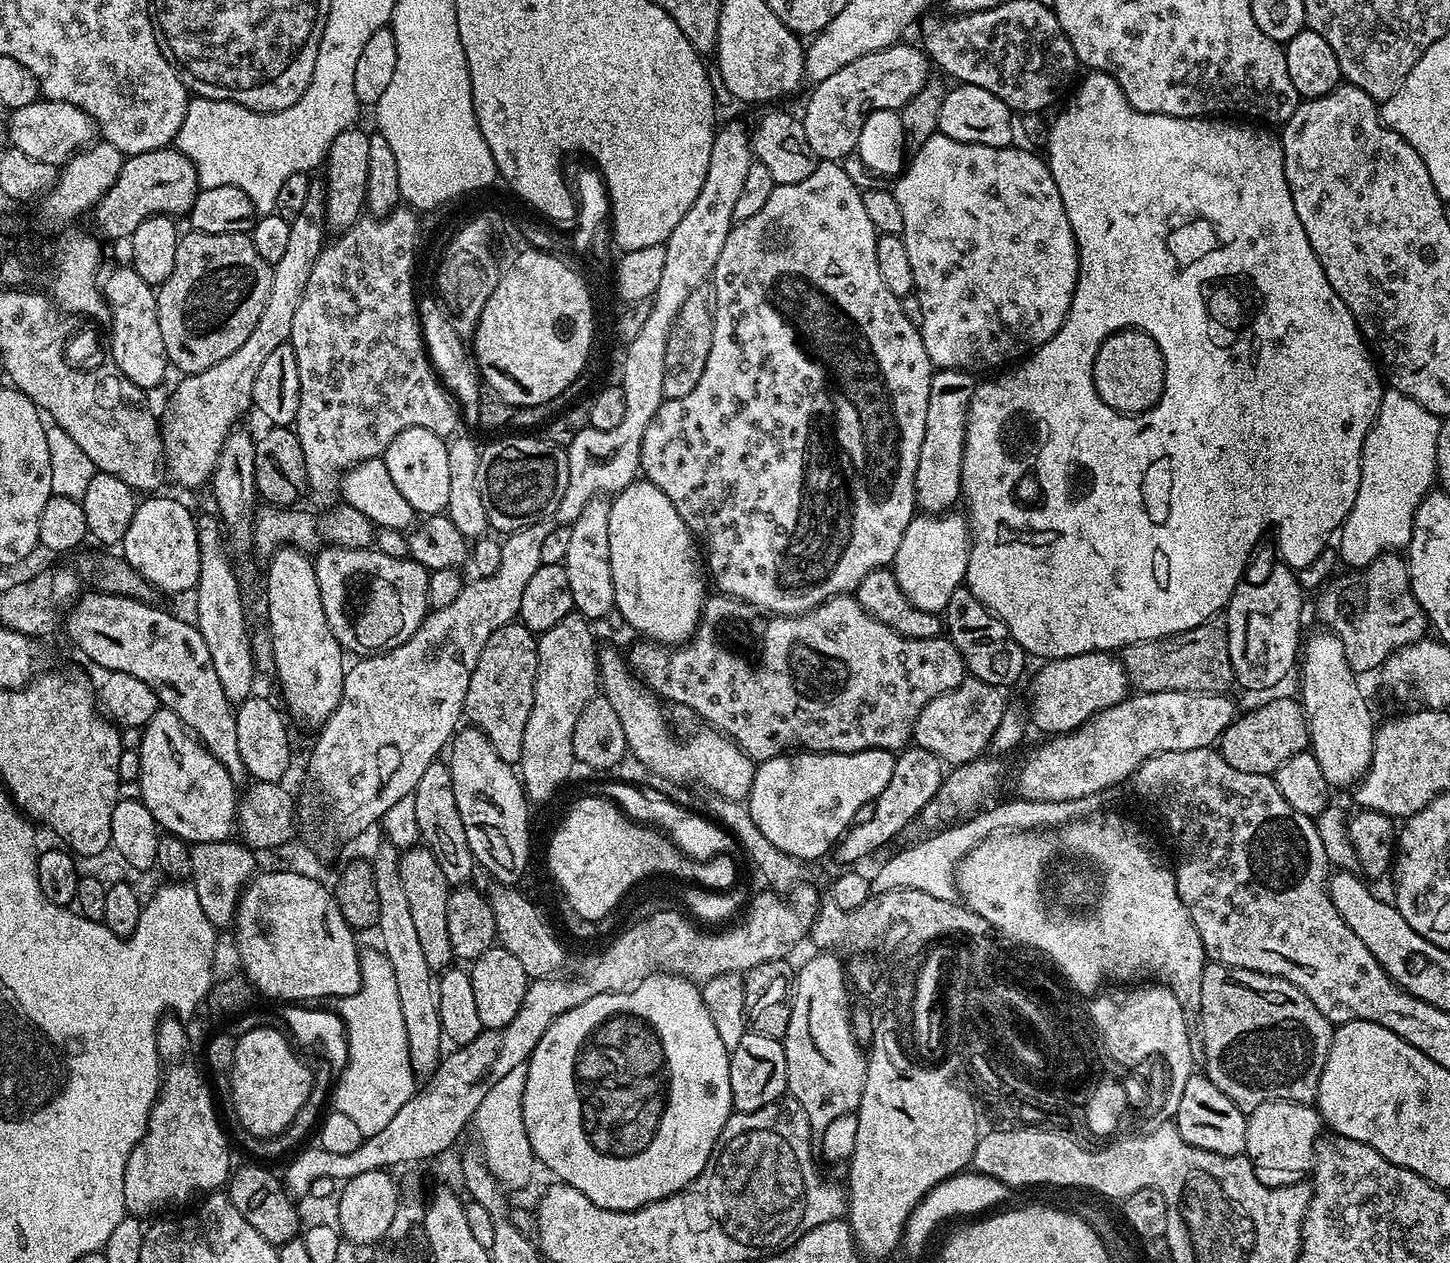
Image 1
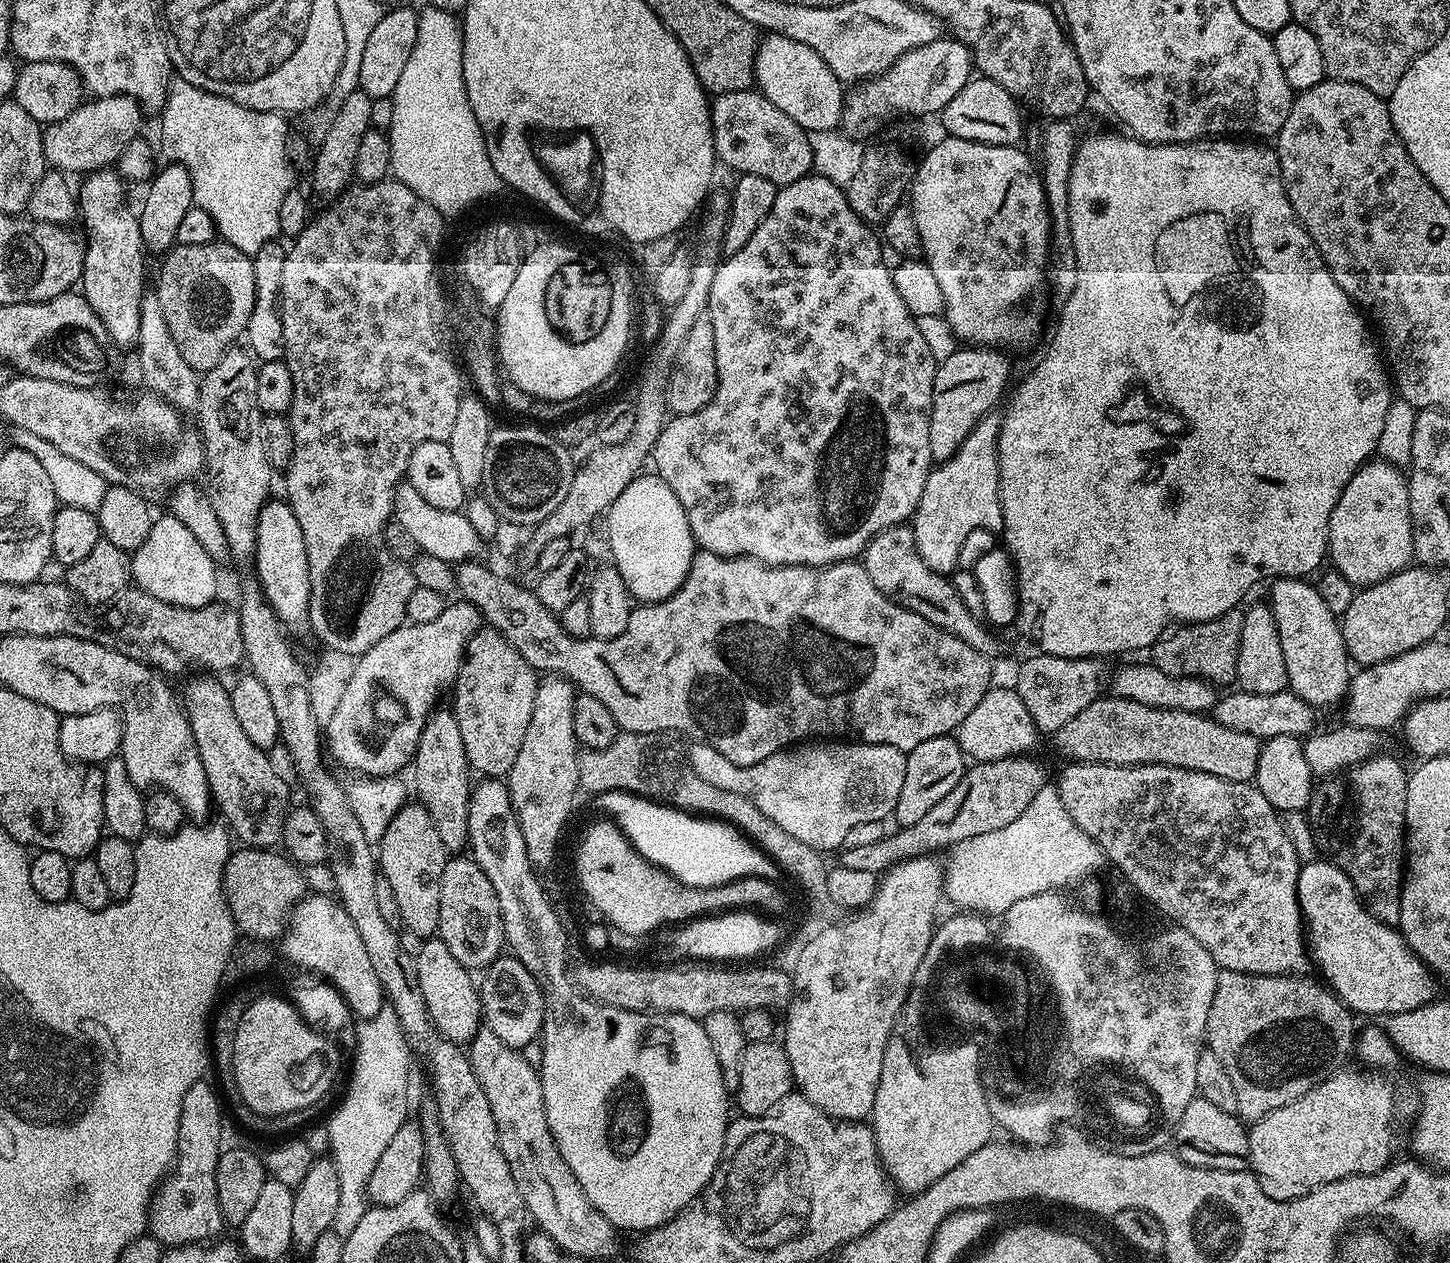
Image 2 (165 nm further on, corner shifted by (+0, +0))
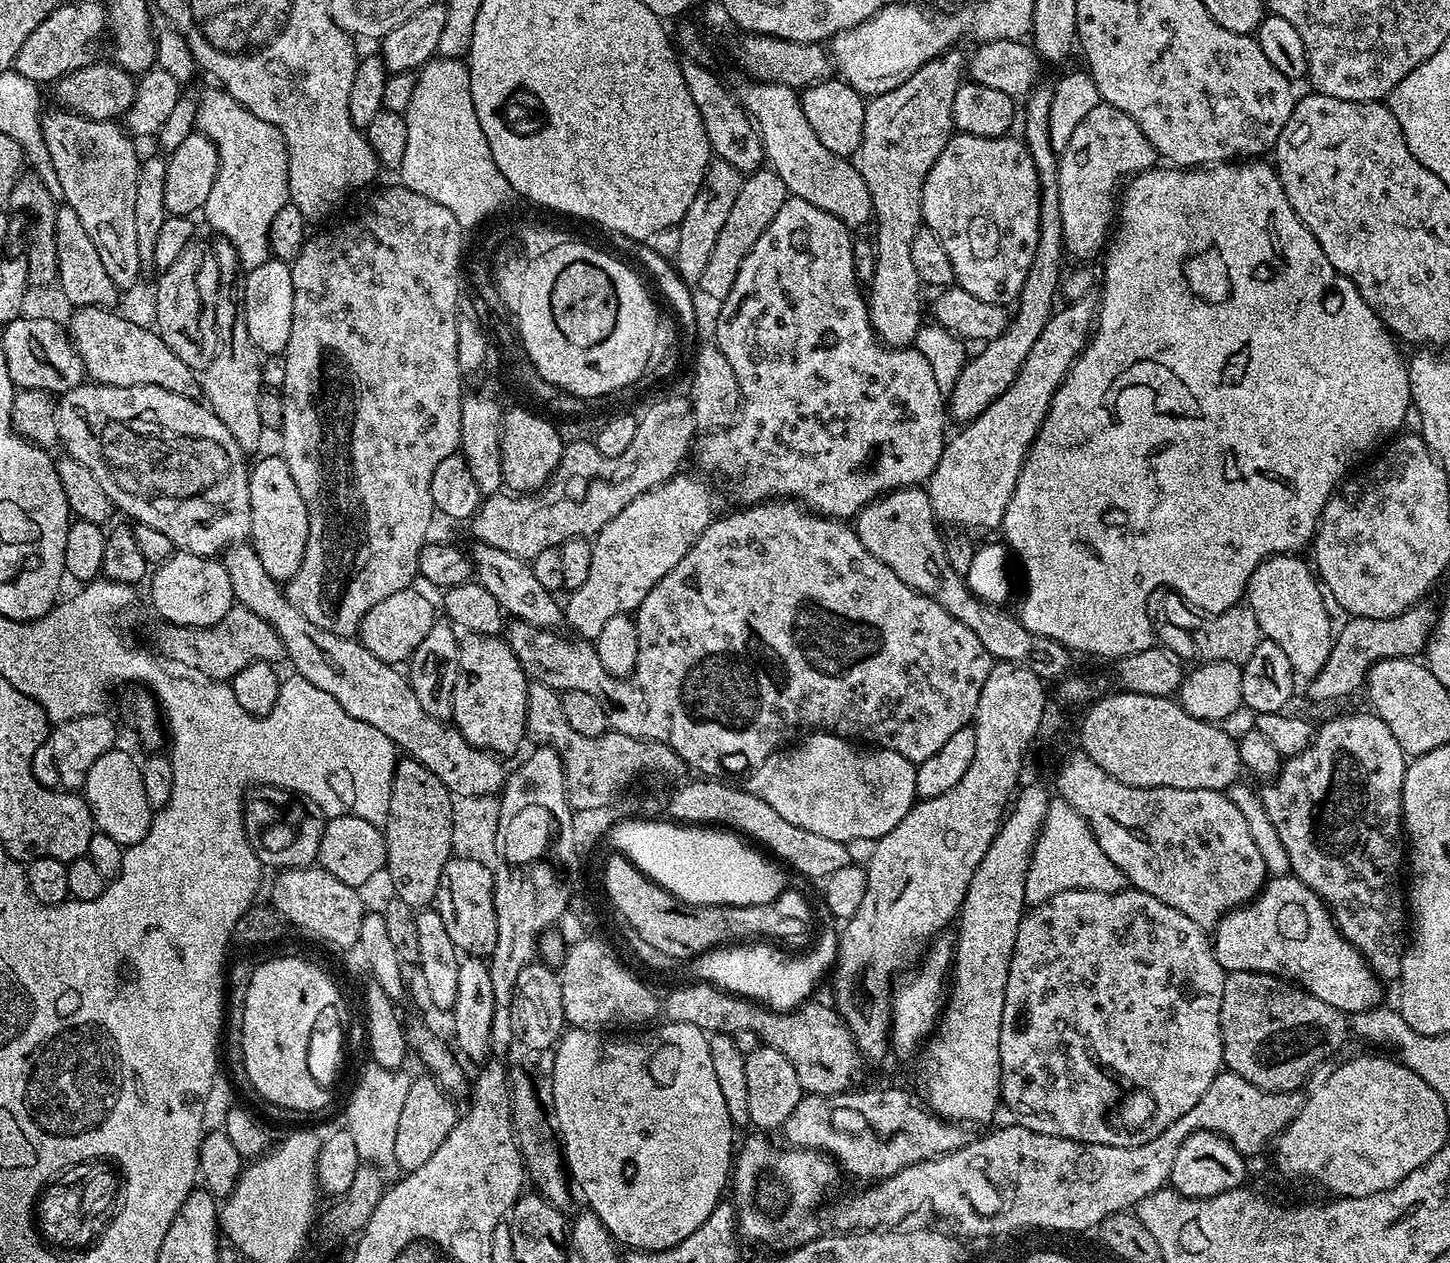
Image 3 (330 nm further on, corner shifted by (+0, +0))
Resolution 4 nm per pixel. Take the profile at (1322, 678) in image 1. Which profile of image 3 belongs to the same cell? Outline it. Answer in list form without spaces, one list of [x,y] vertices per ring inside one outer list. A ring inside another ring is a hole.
[[[1289,554],[1263,560],[1248,583],[1246,603],[1254,610],[1254,618],[1258,618],[1261,637],[1282,646],[1297,677],[1311,678],[1326,666],[1326,658],[1330,658],[1334,624],[1332,628],[1332,620],[1328,617],[1329,601],[1313,569],[1309,565],[1308,569],[1300,559],[1299,555]]]

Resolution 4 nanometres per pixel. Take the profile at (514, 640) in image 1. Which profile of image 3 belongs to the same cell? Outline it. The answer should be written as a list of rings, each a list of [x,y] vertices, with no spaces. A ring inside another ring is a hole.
[[[468,634],[459,641],[459,645],[460,665],[458,682],[454,686],[451,723],[460,731],[462,738],[466,738],[466,742],[476,748],[499,754],[501,757],[508,756],[526,740],[526,706],[530,677],[508,645],[507,639]]]

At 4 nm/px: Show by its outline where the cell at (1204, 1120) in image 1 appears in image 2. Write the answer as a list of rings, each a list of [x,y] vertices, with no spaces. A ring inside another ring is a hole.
[[[1197,1098],[1190,1102],[1190,1106],[1186,1106],[1182,1118],[1174,1125],[1174,1151],[1187,1164],[1243,1172],[1250,1164],[1248,1134],[1249,1129],[1242,1123],[1239,1115],[1218,1110],[1218,1106]]]

